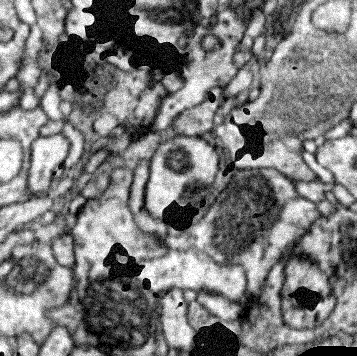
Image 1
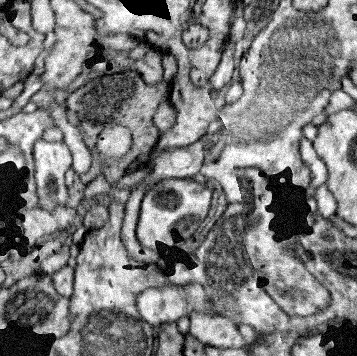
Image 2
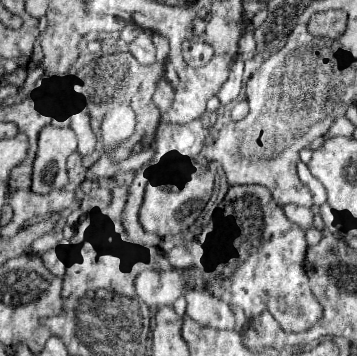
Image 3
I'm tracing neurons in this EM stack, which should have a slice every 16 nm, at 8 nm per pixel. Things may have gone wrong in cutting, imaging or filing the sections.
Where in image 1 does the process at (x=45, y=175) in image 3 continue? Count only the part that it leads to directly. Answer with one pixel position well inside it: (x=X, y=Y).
(x=47, y=151)

